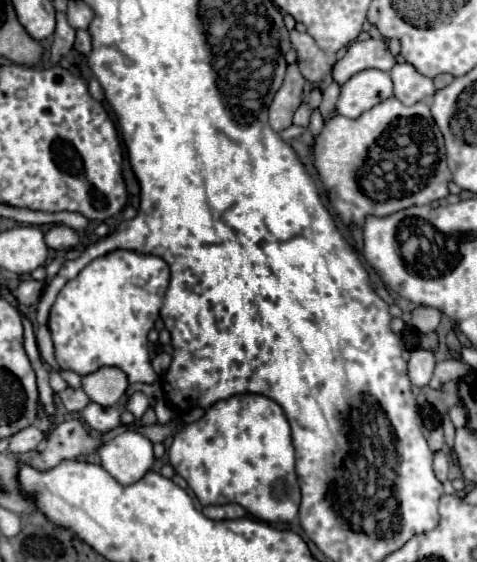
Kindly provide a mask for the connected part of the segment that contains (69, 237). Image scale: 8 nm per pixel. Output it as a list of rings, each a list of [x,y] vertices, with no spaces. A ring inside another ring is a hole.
[[[53,225],[47,233],[45,233],[45,243],[51,247],[51,249],[57,249],[57,251],[67,251],[71,247],[75,247],[79,243],[79,237],[77,233],[67,227],[67,225]]]

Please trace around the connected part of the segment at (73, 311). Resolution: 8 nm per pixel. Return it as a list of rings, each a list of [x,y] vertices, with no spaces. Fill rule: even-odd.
[[[115,249],[91,261],[75,279],[65,283],[65,287],[57,295],[57,301],[51,307],[47,327],[55,343],[55,359],[59,367],[71,369],[79,375],[87,375],[103,365],[109,365],[123,369],[131,383],[157,381],[157,373],[153,371],[149,361],[147,333],[153,329],[159,317],[167,285],[169,285],[169,265],[155,255]]]

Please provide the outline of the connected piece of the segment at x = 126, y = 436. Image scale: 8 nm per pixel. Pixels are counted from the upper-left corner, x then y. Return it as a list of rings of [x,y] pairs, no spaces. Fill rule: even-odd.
[[[137,431],[119,433],[103,443],[97,453],[105,471],[121,485],[133,485],[139,481],[155,461],[153,443]]]

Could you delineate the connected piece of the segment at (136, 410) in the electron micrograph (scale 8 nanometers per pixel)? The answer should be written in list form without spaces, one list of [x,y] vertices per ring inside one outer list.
[[[141,391],[133,393],[133,395],[127,399],[127,403],[125,403],[125,409],[131,411],[137,419],[143,417],[143,413],[147,411],[147,407],[149,407],[149,397],[145,397]]]

